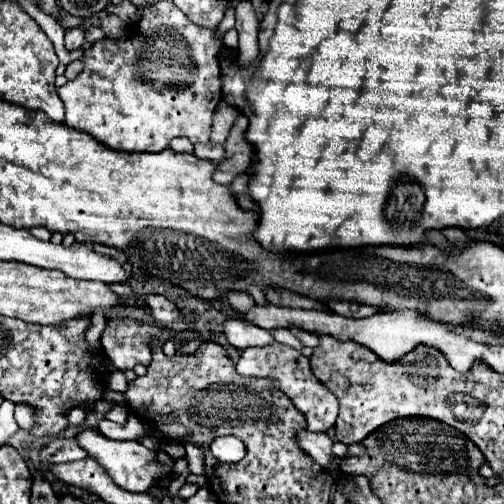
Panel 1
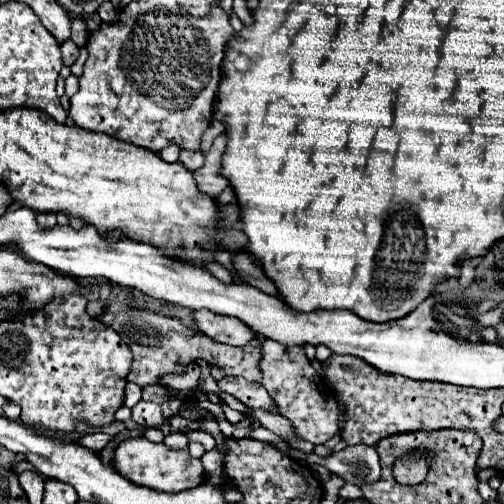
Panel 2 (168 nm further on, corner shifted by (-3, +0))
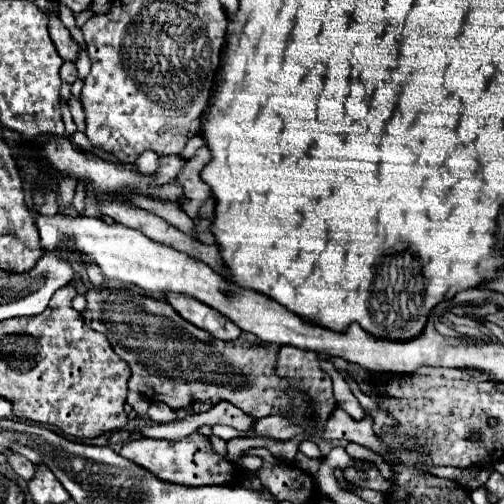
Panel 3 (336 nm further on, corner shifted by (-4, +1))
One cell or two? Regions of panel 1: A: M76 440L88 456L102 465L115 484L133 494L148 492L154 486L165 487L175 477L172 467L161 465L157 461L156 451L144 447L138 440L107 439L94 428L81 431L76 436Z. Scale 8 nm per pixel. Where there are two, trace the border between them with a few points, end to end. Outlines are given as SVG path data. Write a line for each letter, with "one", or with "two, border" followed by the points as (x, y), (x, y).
A: one

